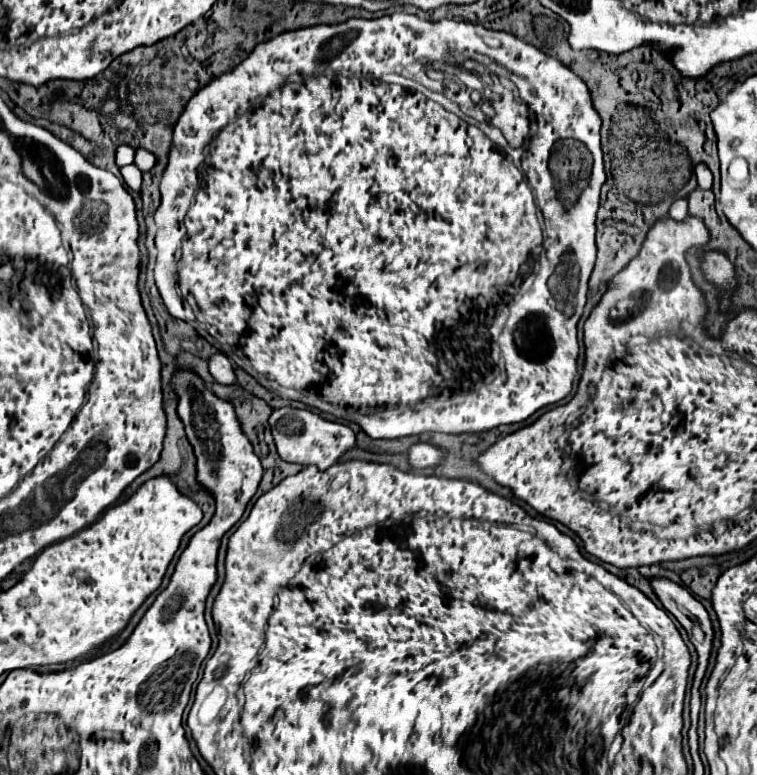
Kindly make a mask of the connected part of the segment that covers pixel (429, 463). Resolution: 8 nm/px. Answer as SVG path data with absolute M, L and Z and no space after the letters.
M415 444L409 450L409 462L413 468L435 468L439 464L441 452L431 444Z

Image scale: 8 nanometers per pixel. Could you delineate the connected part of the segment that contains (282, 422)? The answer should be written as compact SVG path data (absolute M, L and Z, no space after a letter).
M291 406L273 410L269 416L269 426L273 430L279 456L285 462L295 462L301 466L315 464L319 470L327 470L337 462L341 454L345 454L351 446L355 446L355 436L349 426L339 422L329 422L311 410L299 410Z

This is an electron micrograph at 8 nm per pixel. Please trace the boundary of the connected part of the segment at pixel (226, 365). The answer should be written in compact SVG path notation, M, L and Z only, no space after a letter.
M217 352L211 360L209 360L209 372L211 376L215 378L215 382L219 384L225 384L225 386L231 386L235 382L235 374L233 374L233 368L231 368L231 362L225 354Z

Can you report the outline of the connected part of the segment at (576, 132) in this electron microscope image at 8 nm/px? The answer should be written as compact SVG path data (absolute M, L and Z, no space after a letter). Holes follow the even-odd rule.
M395 12L395 14L391 14L391 16L381 16L381 18L373 18L373 20L365 20L365 18L351 18L351 20L349 20L349 22L343 22L343 23L341 23L341 24L321 24L321 26L311 26L311 28L301 28L301 30L291 30L291 32L283 32L283 34L279 34L279 36L275 36L275 38L271 38L271 40L267 40L267 42L261 42L261 44L257 44L257 46L255 46L255 48L253 48L253 52L251 52L251 54L249 54L249 56L247 56L247 58L245 58L245 60L243 60L243 62L241 62L241 64L237 64L237 66L235 66L235 68L233 68L233 70L231 70L231 72L225 72L225 74L221 74L221 76L219 76L219 78L217 78L217 80L211 80L211 82L209 82L209 84L207 84L207 86L205 86L205 88L201 88L201 90L197 90L197 92L195 92L195 96L193 96L193 98L191 98L191 100L189 100L189 104L187 104L187 106L185 106L185 110L183 110L183 112L181 112L181 116L179 116L179 118L177 118L177 122L175 122L175 126L173 126L173 140L171 140L171 150L169 150L169 160L167 160L167 166L165 166L165 170L163 170L163 176L161 176L161 184L159 184L159 190L161 190L161 204L159 204L159 208L157 208L157 212L155 212L155 224L157 224L157 236L155 236L155 246L157 246L157 262L155 262L155 282L157 282L157 288L159 288L159 294L161 294L161 298L163 298L163 302L165 302L165 306L167 306L167 310L169 310L169 314L171 314L171 316L173 316L173 318L179 318L179 320L183 320L183 322L187 322L187 324L193 324L193 326L195 326L195 328L201 328L201 326L197 326L197 320L195 320L195 316L193 316L193 310L191 310L191 308L197 308L197 310L199 310L199 312L201 312L201 314L203 314L203 318L205 318L205 322L207 322L207 324L211 324L211 326L215 326L215 328L217 328L217 330L219 330L219 334L237 334L237 336L239 336L239 346L241 346L241 350L243 350L243 352L245 352L245 356L247 356L247 358L249 358L249 360L251 360L251 364L253 364L253 368L255 368L255 370L253 370L253 368L251 368L251 364L249 364L249 366L247 366L247 364L243 364L243 362L241 362L241 364L239 364L239 366L243 366L243 370L247 370L247 372L249 372L249 374L253 374L253 376L255 376L255 378L257 378L257 380L261 380L261 374L263 374L263 376L267 376L267 378L271 378L271 380L275 380L275 382L277 382L277 384L281 384L281 386L285 386L285 388L295 388L295 390L297 390L297 392L301 392L301 394L307 394L307 396L303 396L303 398L301 398L301 402L303 402L303 404L307 404L307 406L311 406L311 408L317 408L317 410L321 410L321 412L331 412L331 414L337 414L337 406L341 406L341 404L343 404L343 402L345 402L345 404L343 404L343 406L341 406L341 418L345 418L345 420L349 420L349 422L355 422L355 424L359 424L359 426L361 426L361 430L363 430L363 432L367 432L367 434L369 434L369 436L371 436L371 438L385 438L385 440L395 440L395 438L405 438L405 436L417 436L417 434L423 434L423 432L443 432L443 434L465 434L465 432L489 432L489 430L493 430L493 428L497 428L497 426L503 426L503 424L519 424L519 422L525 422L525 420L527 420L527 418L529 418L529 416L531 416L531 414L535 414L535 412L537 412L537 410L541 410L541 408L545 408L545 406L551 406L551 404L557 404L557 402L561 402L561 400L563 400L563 398L565 398L565 396L567 396L567 394L569 394L569 392L571 392L571 384L573 384L573 378L575 378L575 372L577 372L577 354L579 354L579 342L577 342L577 322L579 322L579 318L581 318L581 314L583 314L583 306L585 306L585 296L587 296L587 280L589 280L589 276L591 276L591 270L593 270L593 264L595 264L595 261L596 261L596 255L597 255L597 247L596 247L596 242L595 242L595 236L596 236L596 230L597 230L597 227L596 227L596 219L597 219L597 211L598 211L598 209L599 209L599 204L600 204L600 194L601 194L601 188L602 188L602 186L603 186L603 182L605 182L605 170L603 170L603 152L601 152L601 144L599 144L599 138L601 138L601 134L599 134L599 130L601 130L601 118L599 118L599 114L597 114L597 110L595 110L595 108L593 108L593 104L591 104L591 94L589 94L589 90L587 90L587 86L585 86L585 82L583 82L583 80L581 80L581 78L579 78L579 76L577 76L577 74L573 74L573 72L571 72L571 70L569 70L569 68L567 68L567 66L563 66L563 64L561 64L561 62L559 62L559 60L557 60L557 58L553 58L553 56L547 56L547 54L543 54L543 51L542 51L542 50L539 50L539 49L538 49L538 48L533 48L533 46L529 46L529 44L527 44L527 42L523 42L523 40L519 40L519 38L517 38L517 36L513 36L513 34L509 34L509 32L497 32L497 30L487 30L487 28L483 28L483 26L481 26L481 24L471 24L471 22L457 22L457 20L437 20L437 22L429 22L429 20L423 20L423 18L419 18L419 16L413 16L413 14L405 14L405 12ZM451 54L463 54L463 55L464 55L464 57L465 57L465 58L466 58L466 59L472 59L472 60L475 60L475 61L477 61L477 62L479 62L479 63L481 63L481 64L483 64L483 65L484 65L484 66L486 66L486 67L487 67L487 69L488 69L488 70L489 70L489 71L490 71L490 73L491 73L491 74L493 74L493 75L496 75L496 76L497 76L497 77L498 77L498 78L500 78L500 79L502 79L502 88L491 88L491 90L492 90L492 91L493 91L493 92L494 92L494 93L496 93L496 94L498 94L498 95L499 95L499 96L500 96L500 97L499 97L499 98L500 98L500 99L499 99L499 100L498 100L498 101L493 101L493 102L492 102L492 101L491 101L491 103L492 103L492 105L493 105L493 108L494 108L494 110L495 110L495 115L494 115L494 116L493 116L493 117L492 117L492 118L490 118L490 123L491 123L491 124L492 124L492 125L493 125L493 126L495 126L495 127L496 127L496 128L497 128L497 108L499 108L499 106L503 106L503 108L507 108L507 106L511 106L511 108L507 108L507 110L513 110L513 108L515 108L515 102L517 102L517 106L519 106L519 110L521 110L521 104L519 104L519 102L525 102L525 110L527 110L527 114L529 114L529 128L527 128L527 124L525 124L525 126L523 126L523 128L513 128L513 132L511 132L511 140L513 140L513 142L517 142L517 140L519 140L519 142L523 142L523 146L521 146L521 149L522 149L522 148L523 148L523 147L524 147L524 145L525 145L525 144L526 144L526 143L527 143L527 148L525 148L525 154L523 154L523 160L522 160L522 170L523 170L523 176L525 176L525 179L526 179L526 180L527 180L527 184L528 184L528 185L529 185L529 188L531 188L531 192L533 192L533 194L531 194L531 196L535 196L535 202L537 202L537 206L539 206L539 208L541 208L541 212L543 212L543 220L545 220L545 226L547 226L547 240L545 240L545 242L543 242L543 246L545 246L545 254L547 254L547 268L545 268L545 272L553 272L553 268L555 268L555 266L557 266L557 264L559 264L559 260L561 260L561 258L563 258L563 254L567 254L567 252L569 252L569 258L571 258L571 262L573 262L573 264L577 264L577 266L579 266L579 268L581 268L581 272L579 272L579 300L577 300L577 306L575 306L575 314L573 314L573 316L571 316L571 318L565 318L565 316L561 316L561 314L559 314L559 312L557 312L557 308L555 308L555 300L553 300L553 296L551 296L551 294L549 294L549 288L547 288L547 282L539 282L539 278L535 278L535 282L533 282L533 286L531 286L531 288L529 288L529 296L521 296L521 292L523 292L523 282L525 282L525 280L527 280L527 276L529 276L529 274L531 274L531 272L533 272L533 268L535 268L535 246L541 246L541 242L539 242L539 220L537 220L537 206L535 206L535 204L531 204L531 202L533 202L533 198L531 198L531 200L527 200L527 198L525 198L525 200L519 200L519 196L521 196L521 194L523 194L523 184L525 184L525 182L523 182L523 176L521 176L521 172L517 172L517 168L515 168L515 166L513 166L513 162L511 162L511 158L509 158L509 156L505 156L505 154L503 154L503 152L499 152L499 148L497 148L497 146L495 146L495 144L493 144L493 142L491 142L491 140L489 140L489 138L487 138L487 136L485 136L485 134L483 134L483 132L481 132L481 130L479 130L479 128L477 128L477 126L471 126L471 124L467 124L467 122L465 122L465 120L461 120L461 118L459 118L459 116L455 116L455 114L451 114L451 112L447 112L447 110L443 110L443 108L441 108L441 106L439 106L439 104L435 104L435 102L431 102L431 100L427 100L427 98L425 98L425 96L423 96L423 94L407 94L407 90L403 90L403 88L401 88L401 86L395 86L395 84L385 84L385 82L381 82L381 80L377 80L377 78L381 78L381 76L385 76L385 74L391 74L391 72L397 72L397 74L403 74L403 76L409 76L409 78L415 78L415 74L419 74L419 72L423 72L423 70L425 70L425 68L423 68L423 66L429 66L429 64L431 64L431 62L445 62L445 60L447 60L447 58L449 58L449 56L451 56ZM563 136L567 136L567 138L575 138L575 140L581 140L581 142L583 142L583 144L585 144L585 146L587 146L587 148L589 148L589 150L591 150L591 154L593 154L593 172L591 172L591 180L589 180L589 184L588 184L588 186L587 186L587 188L585 188L585 189L584 189L584 190L583 190L583 191L582 191L582 193L581 193L581 195L580 195L580 197L579 197L579 199L578 199L578 201L577 201L577 203L576 203L576 204L575 204L575 205L574 205L574 206L573 206L573 207L567 207L567 206L565 206L565 204L564 204L564 203L563 203L563 202L561 202L561 200L559 200L559 198L557 198L557 196L555 196L555 190L553 190L553 182L551 182L551 174L549 174L549 170L547 170L547 158L549 158L549 152L551 152L551 146L553 146L553 142L557 142L557 140L559 140L559 138L563 138ZM180 252L181 252L181 260L179 260L179 262L177 262L177 260L176 260L176 258L175 258L175 254L180 254ZM503 312L505 312L505 314L507 314L507 312L509 312L509 318L507 318L507 326L505 326L505 330L503 330L503 332L501 332L501 336L499 336L499 340L497 340L497 344L495 344L495 340L493 340L493 336L491 336L491 332L489 332L489 326L487 326L487 322L489 322L489 320L493 320L493 318L495 318L495 316L499 316L499 314L503 314ZM449 344L451 344L451 346L453 346L453 356L451 356L451 354L449 354L449 352L447 352L447 350L449 350ZM449 360L457 360L457 364L465 364L465 374L457 374L457 376L455 376L455 378L459 378L459 380L461 380L461 386L453 386L453 388L459 388L459 390L449 390L449 380L447 380L447 378L445 378L445 376L431 376L431 372L433 372L433 370L435 370L435 368L437 368L437 364L449 364ZM343 364L349 364L349 368L353 368L353 382L351 382L351 384L349 384L349 382L341 382L341 380L339 380L339 404L337 404L337 378L339 378L339 376L343 376L343 374L347 374L347 376L349 376L349 368L345 368L345 370L341 370L341 368L343 368Z

